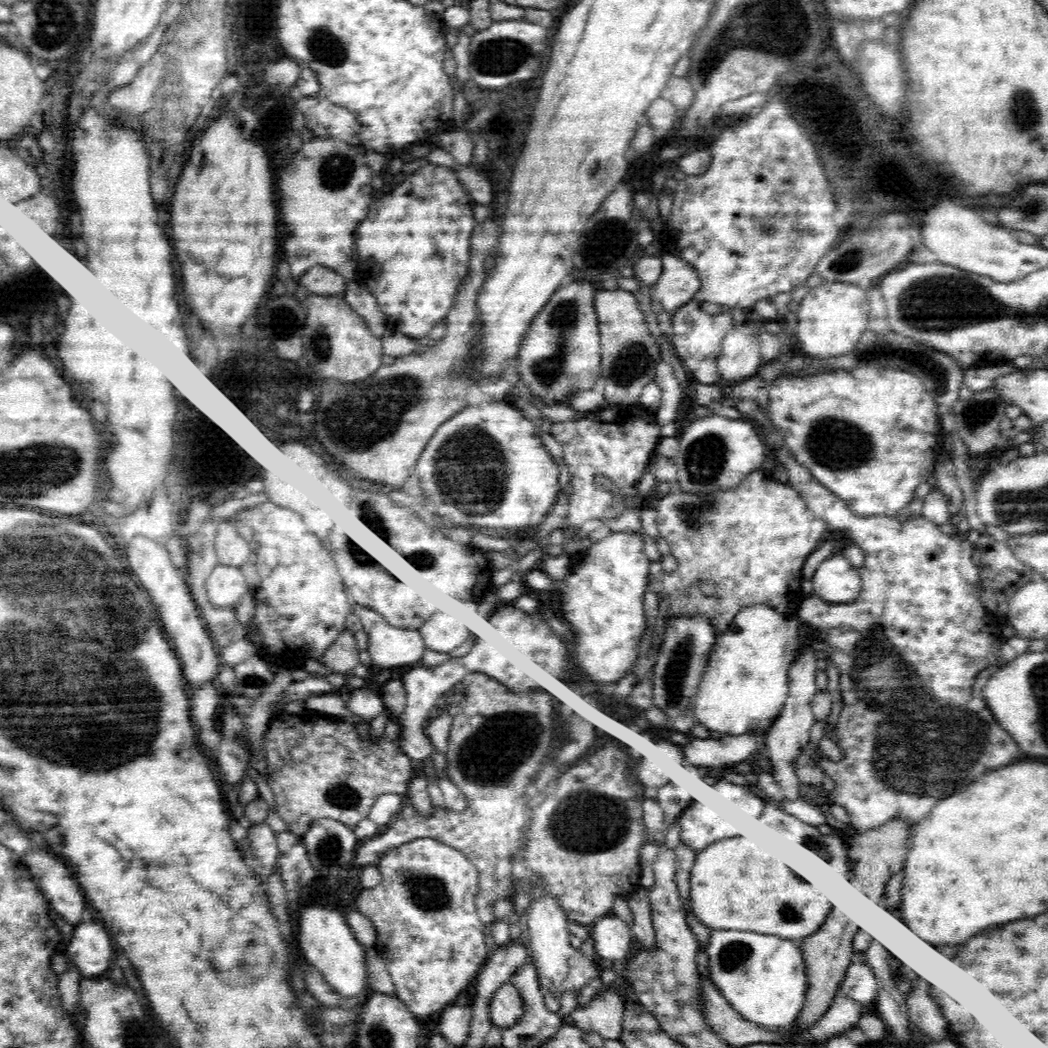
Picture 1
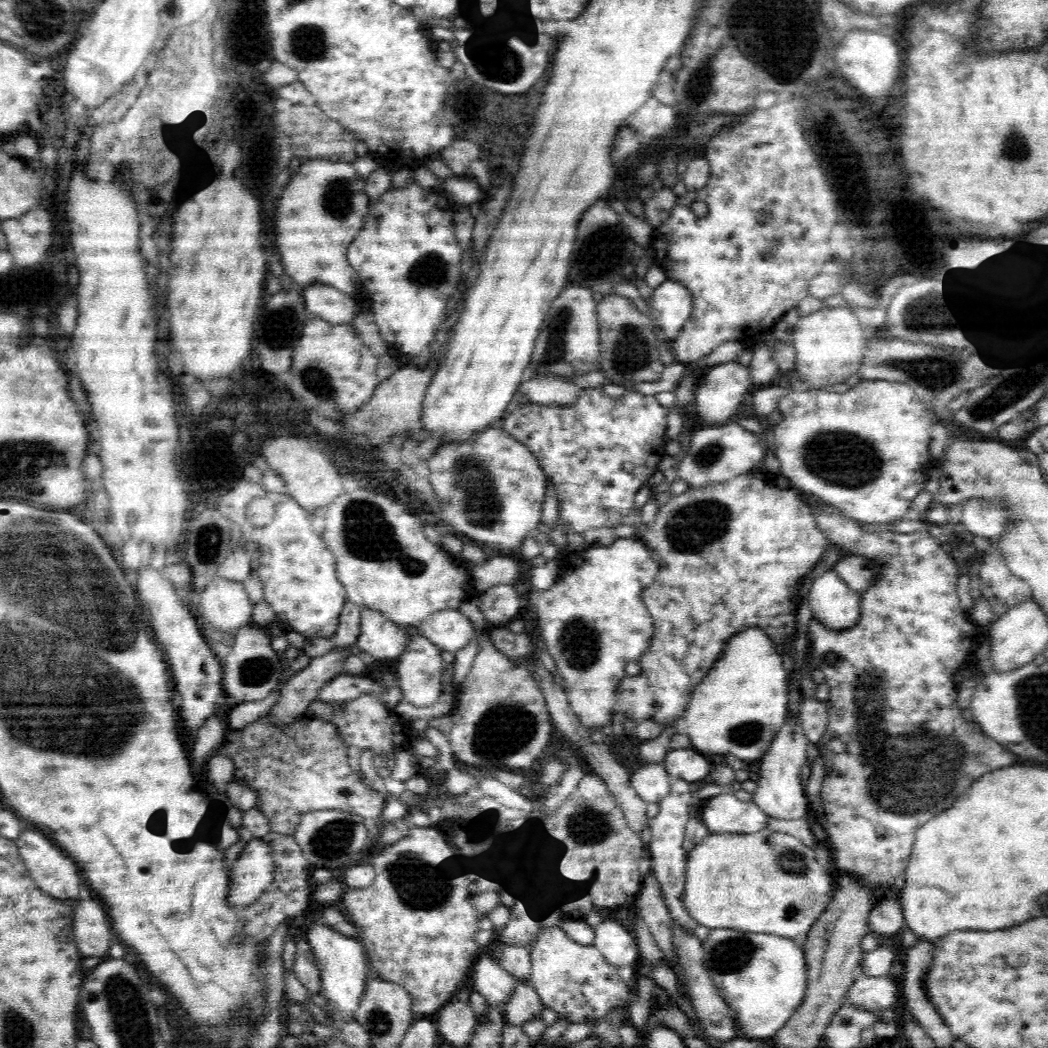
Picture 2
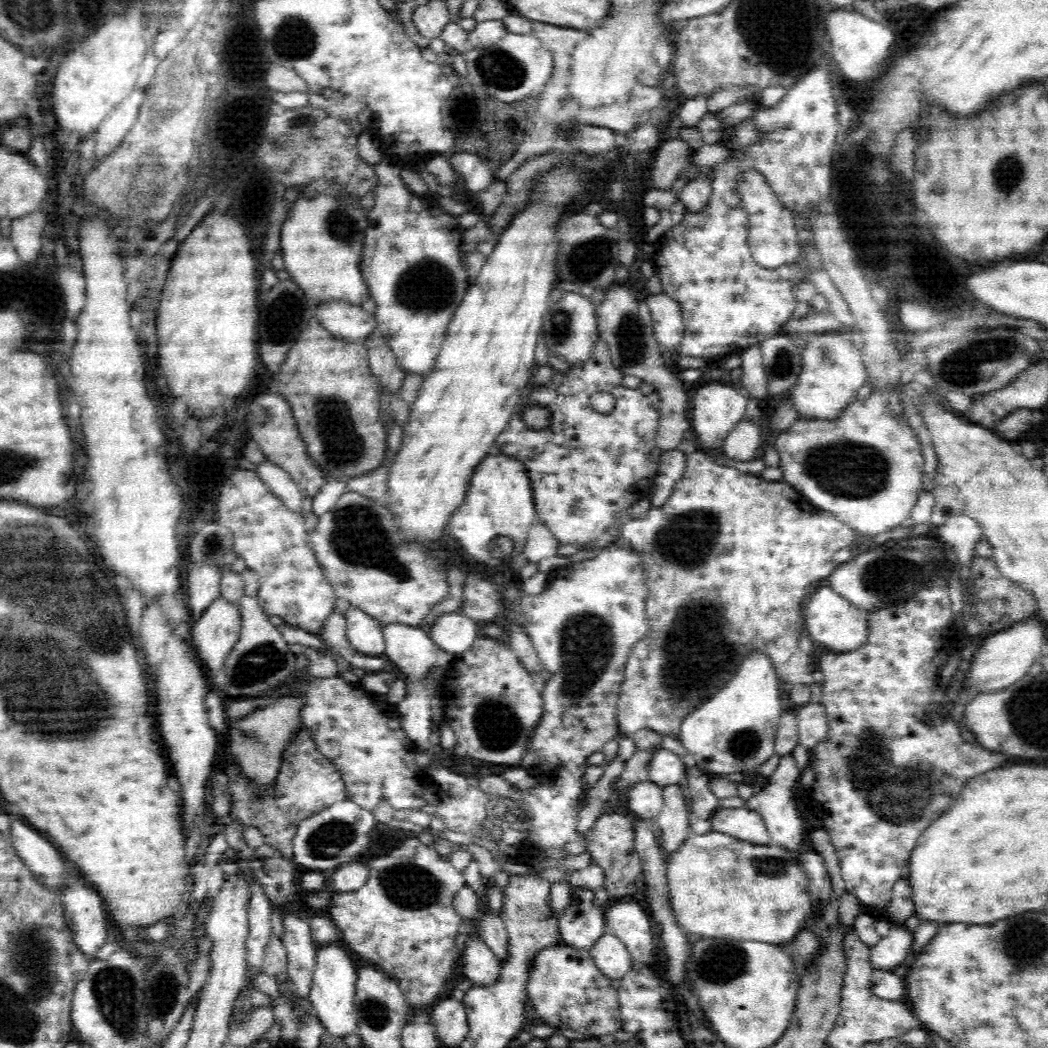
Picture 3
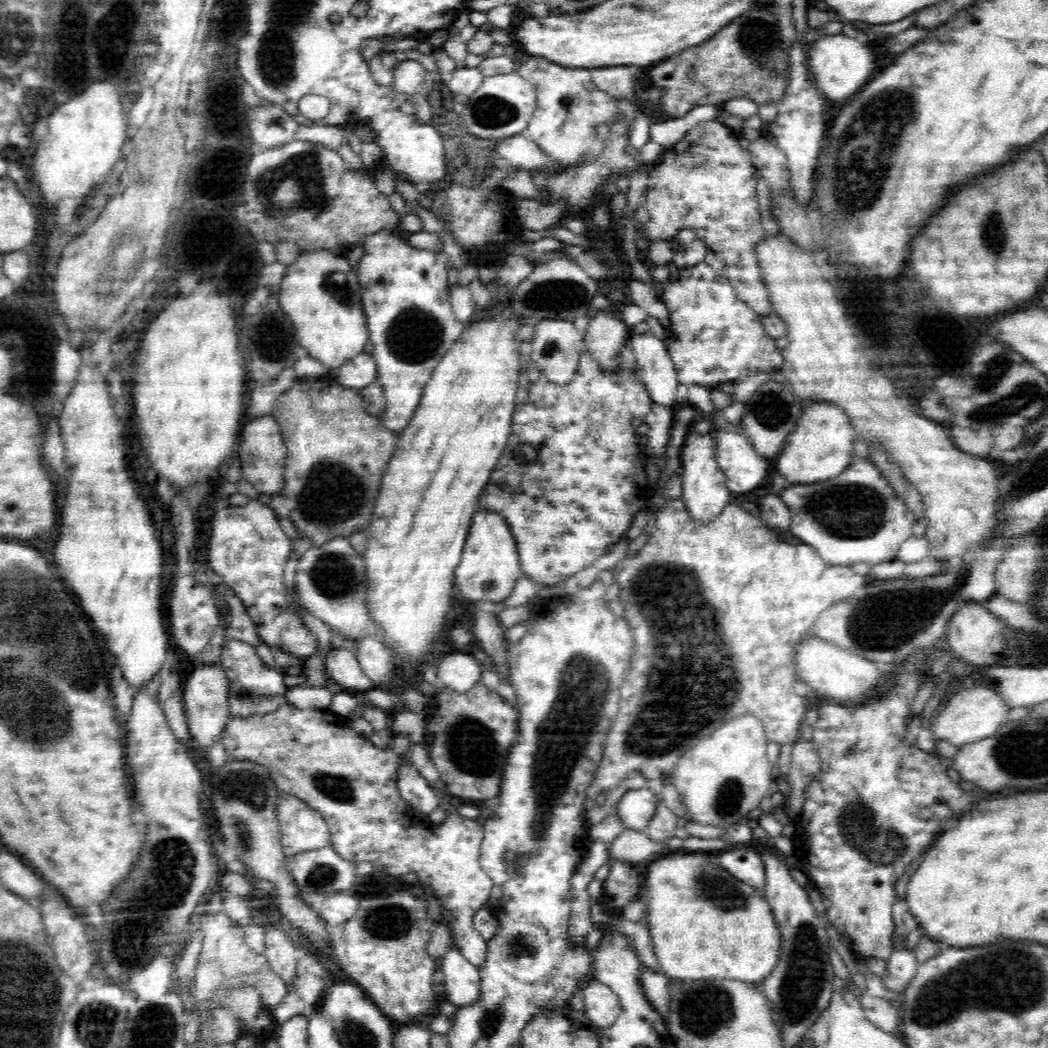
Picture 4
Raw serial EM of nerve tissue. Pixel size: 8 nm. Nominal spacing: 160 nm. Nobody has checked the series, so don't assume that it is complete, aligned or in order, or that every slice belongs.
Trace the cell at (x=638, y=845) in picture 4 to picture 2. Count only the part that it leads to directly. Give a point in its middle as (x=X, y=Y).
(x=652, y=783)

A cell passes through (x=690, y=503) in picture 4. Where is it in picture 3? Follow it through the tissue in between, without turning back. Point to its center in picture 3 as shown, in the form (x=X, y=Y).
(x=718, y=408)

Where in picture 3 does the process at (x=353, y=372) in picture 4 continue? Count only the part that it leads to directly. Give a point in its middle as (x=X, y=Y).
(x=342, y=320)

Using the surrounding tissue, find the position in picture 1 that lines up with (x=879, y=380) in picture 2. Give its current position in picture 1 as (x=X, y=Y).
(x=883, y=376)

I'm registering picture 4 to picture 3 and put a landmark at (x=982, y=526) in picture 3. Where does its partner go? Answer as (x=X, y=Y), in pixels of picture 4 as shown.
(x=973, y=557)

